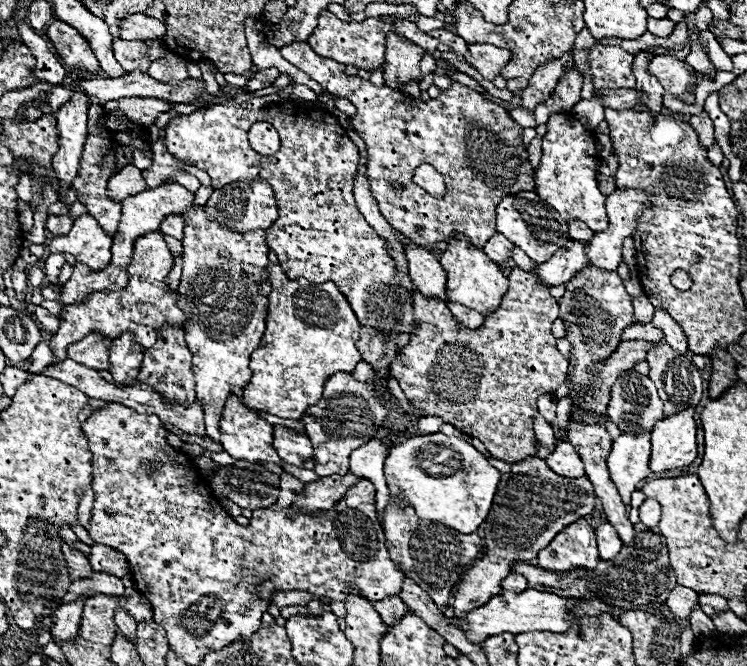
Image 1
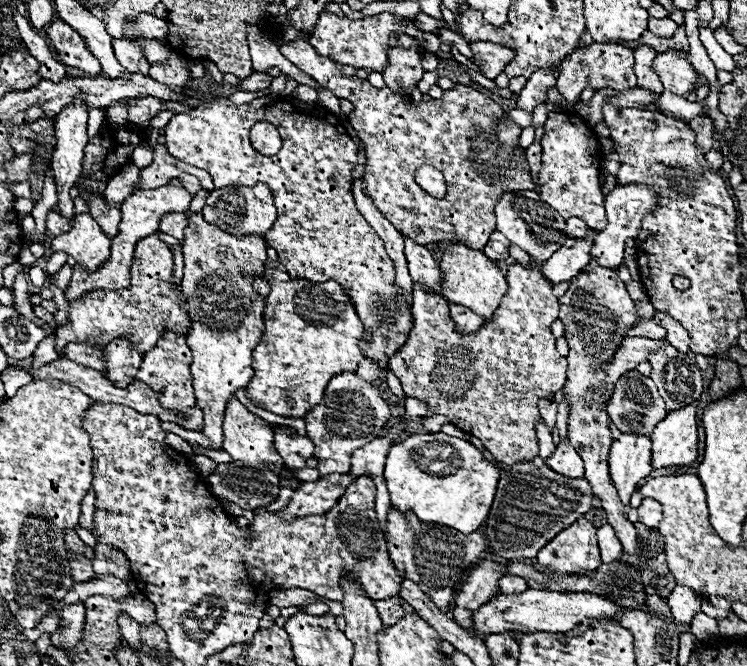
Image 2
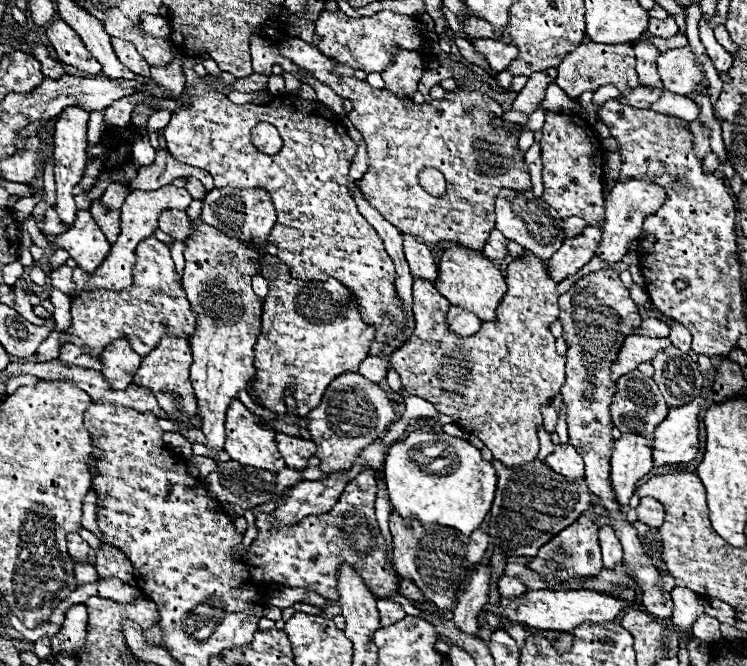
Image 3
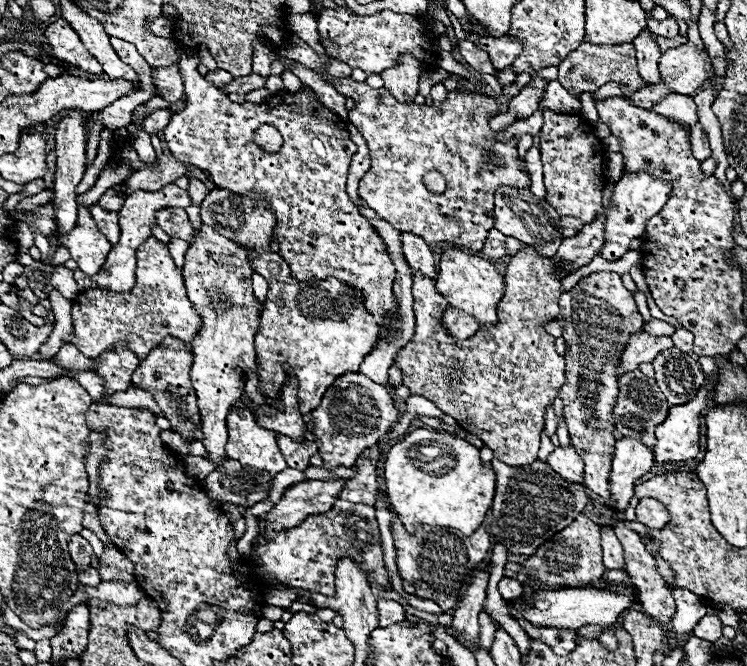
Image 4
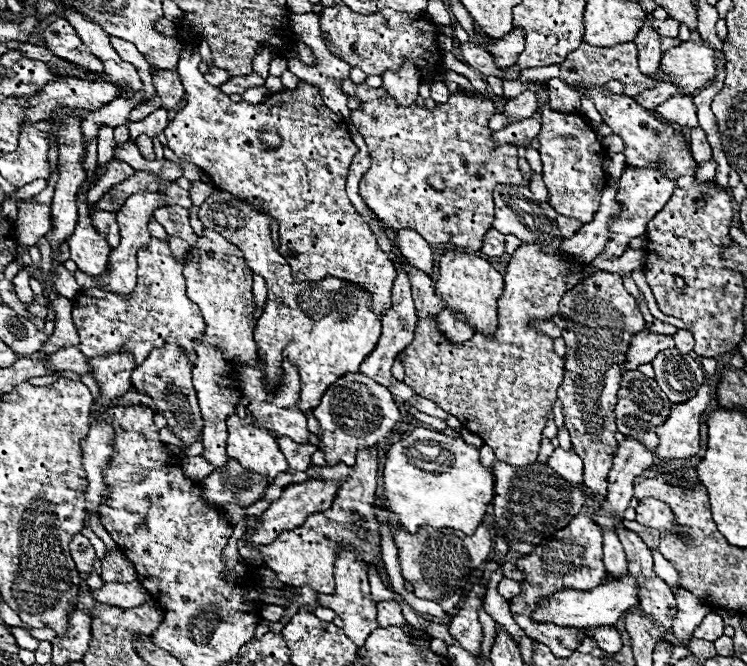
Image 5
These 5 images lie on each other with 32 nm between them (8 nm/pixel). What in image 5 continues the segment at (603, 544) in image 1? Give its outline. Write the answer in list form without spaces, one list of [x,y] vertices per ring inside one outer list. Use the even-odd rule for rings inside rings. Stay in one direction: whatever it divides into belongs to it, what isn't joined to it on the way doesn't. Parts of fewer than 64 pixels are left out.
[[[604,532],[604,564],[606,564],[608,572],[628,574],[624,550],[622,550],[622,544],[614,532]]]

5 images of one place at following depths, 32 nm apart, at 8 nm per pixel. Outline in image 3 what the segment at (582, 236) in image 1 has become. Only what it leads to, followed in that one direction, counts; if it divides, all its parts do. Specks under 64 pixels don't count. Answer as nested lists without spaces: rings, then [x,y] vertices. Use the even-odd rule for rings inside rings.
[[[564,218],[564,234],[566,238],[574,238],[574,236],[580,236],[586,228],[586,222],[584,220],[578,220],[578,218]]]

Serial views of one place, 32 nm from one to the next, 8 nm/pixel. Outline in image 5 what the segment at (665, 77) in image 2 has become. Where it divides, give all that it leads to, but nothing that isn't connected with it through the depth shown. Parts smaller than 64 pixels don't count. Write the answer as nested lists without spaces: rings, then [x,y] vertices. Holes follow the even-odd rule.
[[[704,40],[682,42],[662,54],[660,66],[668,76],[668,82],[678,86],[682,92],[694,92],[716,76],[716,60],[724,60],[724,52],[714,52]]]

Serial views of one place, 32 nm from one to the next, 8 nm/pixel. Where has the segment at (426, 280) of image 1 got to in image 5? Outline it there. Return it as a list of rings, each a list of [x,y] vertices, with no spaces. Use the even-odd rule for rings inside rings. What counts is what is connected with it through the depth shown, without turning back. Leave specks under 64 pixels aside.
[[[398,230],[398,246],[410,266],[432,276],[434,258],[428,242],[422,240],[422,236],[418,236],[414,230]]]

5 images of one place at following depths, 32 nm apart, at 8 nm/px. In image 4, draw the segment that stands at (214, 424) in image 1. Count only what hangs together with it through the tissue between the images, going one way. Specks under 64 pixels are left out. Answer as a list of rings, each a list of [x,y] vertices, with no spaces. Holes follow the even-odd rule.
[[[202,224],[198,232],[194,232],[194,240],[190,242],[186,250],[186,264],[184,264],[184,284],[190,302],[198,310],[202,318],[202,328],[192,340],[192,352],[194,352],[194,364],[190,370],[190,378],[198,396],[198,408],[202,416],[202,432],[204,432],[204,446],[208,450],[208,456],[214,464],[222,464],[224,456],[224,444],[226,444],[226,416],[232,408],[232,402],[240,400],[240,394],[244,390],[244,380],[248,372],[256,370],[256,354],[254,354],[254,336],[260,328],[260,302],[256,300],[252,292],[252,274],[254,268],[248,260],[248,250],[240,244],[228,240],[214,228]]]

